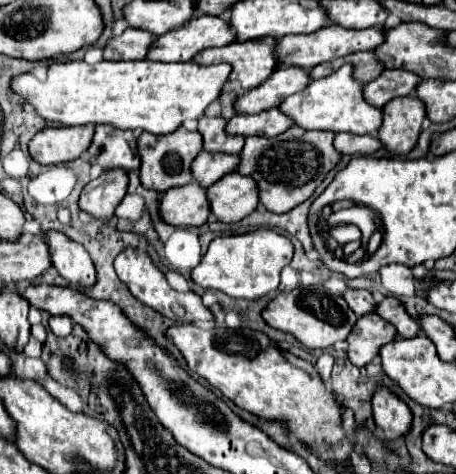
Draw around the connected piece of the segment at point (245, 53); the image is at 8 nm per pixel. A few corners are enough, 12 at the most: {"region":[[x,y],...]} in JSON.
{"region":[[275,38],[207,48],[197,64],[227,62],[243,92],[265,82],[275,66]]}

